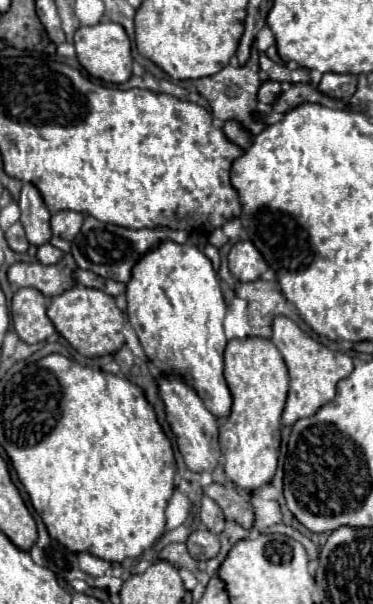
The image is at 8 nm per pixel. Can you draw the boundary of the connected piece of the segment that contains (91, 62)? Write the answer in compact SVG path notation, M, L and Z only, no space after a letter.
M107 21L97 23L93 27L79 27L75 35L75 49L79 63L91 77L101 79L105 83L125 83L131 77L131 43L125 29L119 23Z

